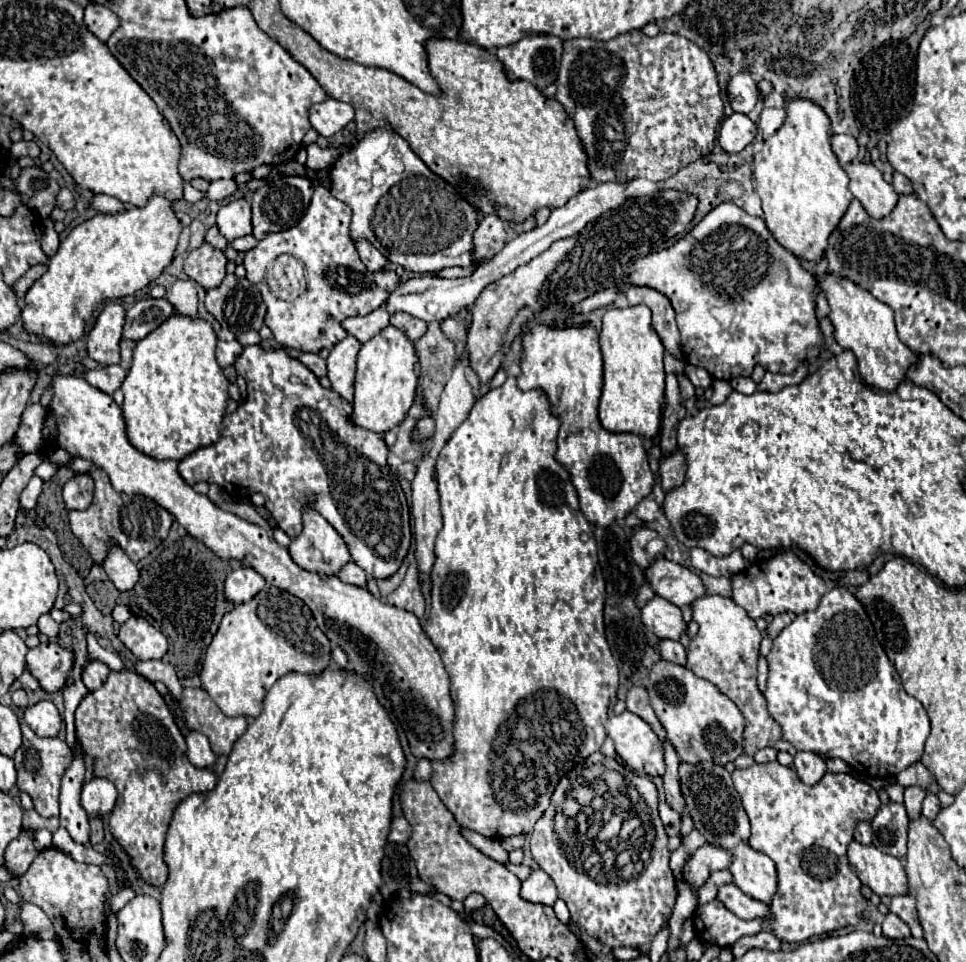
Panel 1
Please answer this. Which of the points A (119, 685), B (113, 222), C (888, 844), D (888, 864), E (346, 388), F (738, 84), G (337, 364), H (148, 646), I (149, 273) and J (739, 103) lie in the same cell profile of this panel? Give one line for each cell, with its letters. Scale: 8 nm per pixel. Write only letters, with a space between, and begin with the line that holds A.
A
B I
C
D
E G
F J
H

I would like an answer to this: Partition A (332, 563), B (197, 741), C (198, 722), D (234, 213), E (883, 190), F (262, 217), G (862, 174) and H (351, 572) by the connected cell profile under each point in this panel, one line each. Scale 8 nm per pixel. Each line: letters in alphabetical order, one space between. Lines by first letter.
A
B
C
D
E G
F
H

